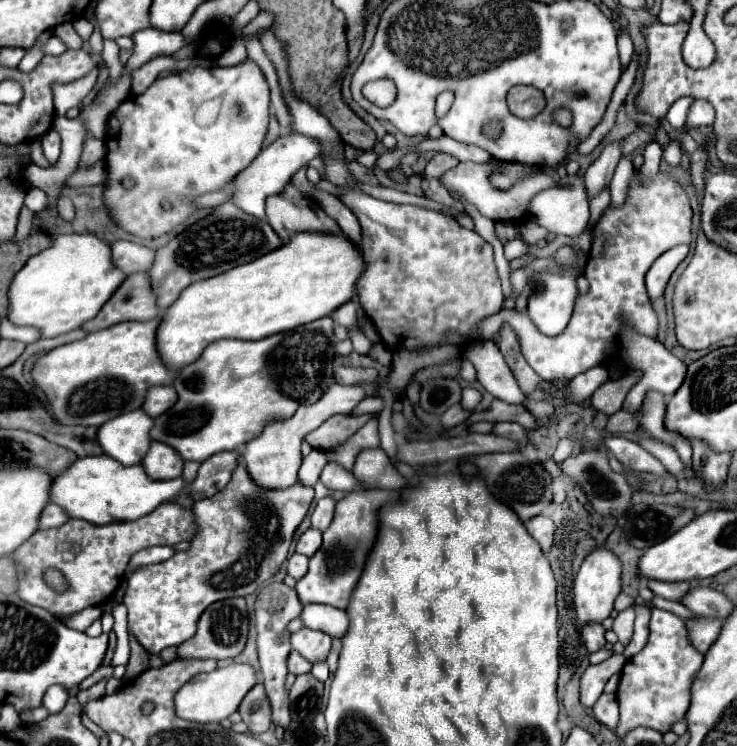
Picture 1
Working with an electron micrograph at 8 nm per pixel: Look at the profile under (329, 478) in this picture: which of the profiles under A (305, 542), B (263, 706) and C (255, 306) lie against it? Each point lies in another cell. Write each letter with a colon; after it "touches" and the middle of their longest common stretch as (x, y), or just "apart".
A: apart
B: apart
C: apart

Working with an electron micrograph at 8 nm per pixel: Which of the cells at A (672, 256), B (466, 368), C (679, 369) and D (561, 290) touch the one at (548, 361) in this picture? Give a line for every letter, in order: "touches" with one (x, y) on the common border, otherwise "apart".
A: touches (653, 262)
B: apart
C: touches (632, 328)
D: touches (547, 334)

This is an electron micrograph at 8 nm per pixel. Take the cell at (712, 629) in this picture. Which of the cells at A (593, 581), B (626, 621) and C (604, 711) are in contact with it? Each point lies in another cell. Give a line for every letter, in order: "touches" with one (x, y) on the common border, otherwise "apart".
A: apart
B: apart
C: apart

